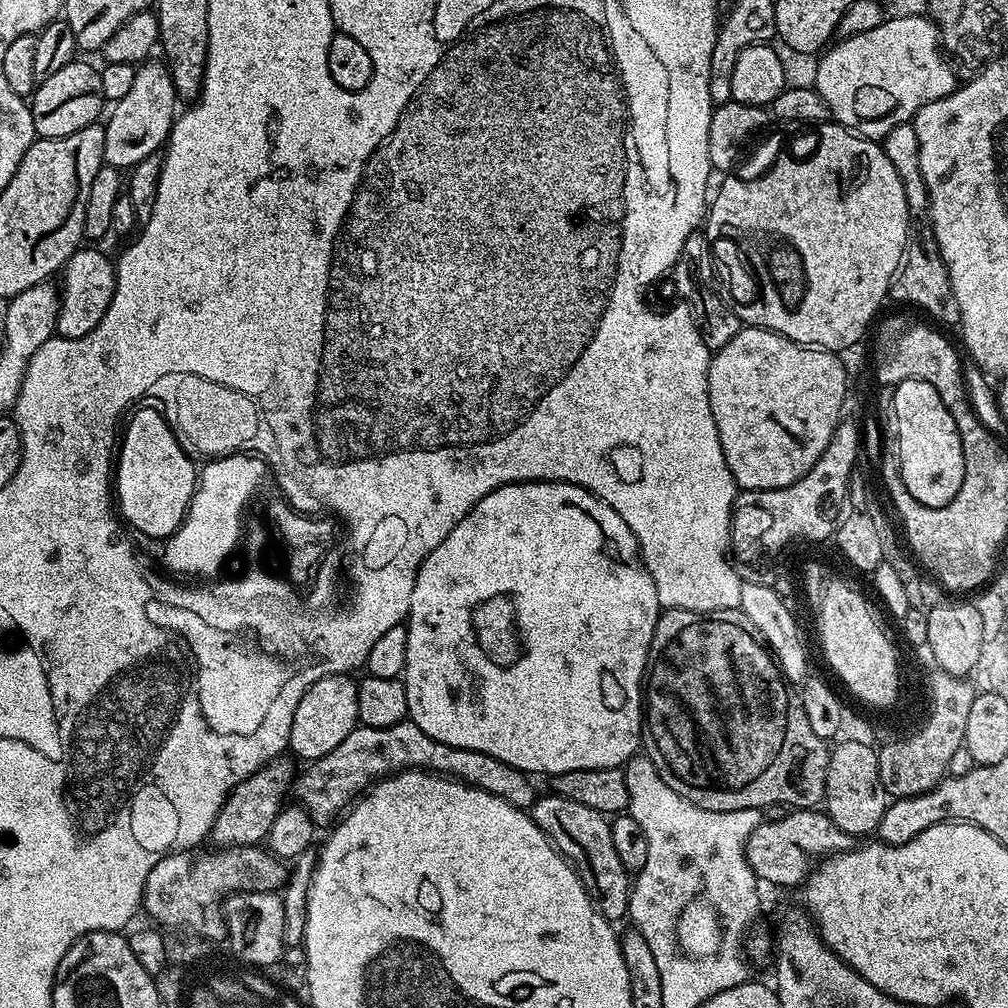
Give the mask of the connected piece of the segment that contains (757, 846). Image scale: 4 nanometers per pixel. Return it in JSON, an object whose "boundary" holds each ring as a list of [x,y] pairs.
{"boundary":[[[796,808],[788,814],[785,820],[765,819],[752,831],[744,847],[748,865],[754,870],[757,881],[764,883],[765,880],[780,888],[803,885],[817,861],[833,856],[835,852],[848,852],[854,846],[854,837],[838,830],[823,810]]]}

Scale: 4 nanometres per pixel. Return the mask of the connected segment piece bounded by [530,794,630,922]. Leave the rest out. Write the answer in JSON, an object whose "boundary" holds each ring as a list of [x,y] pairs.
{"boundary":[[[555,794],[547,795],[537,795],[532,803],[532,821],[538,826],[538,830],[546,833],[552,845],[571,864],[582,886],[586,886],[597,910],[613,922],[625,919],[628,916],[630,873],[622,866],[614,850],[614,838],[610,838],[609,817],[598,810],[590,810],[590,806],[582,806],[582,802],[570,802],[570,798]]]}

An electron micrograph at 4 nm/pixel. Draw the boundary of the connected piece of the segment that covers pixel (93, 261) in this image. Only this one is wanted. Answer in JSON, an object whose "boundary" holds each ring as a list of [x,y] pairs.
{"boundary":[[[81,246],[76,249],[76,253],[64,263],[62,269],[62,277],[64,276],[64,284],[60,288],[60,313],[56,319],[56,335],[64,337],[66,340],[74,338],[82,338],[88,336],[90,330],[94,330],[98,326],[98,322],[102,322],[102,314],[106,314],[106,310],[110,306],[110,302],[116,293],[116,266],[104,252],[99,252],[96,246]]]}

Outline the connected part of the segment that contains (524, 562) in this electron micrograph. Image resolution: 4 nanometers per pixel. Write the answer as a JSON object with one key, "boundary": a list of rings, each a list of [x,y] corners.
{"boundary":[[[525,480],[523,484],[503,484],[502,487],[486,494],[486,498],[478,501],[474,510],[470,510],[470,514],[466,514],[466,518],[462,518],[462,522],[458,522],[458,526],[454,526],[454,530],[450,530],[450,534],[446,534],[446,538],[442,542],[438,542],[438,546],[434,546],[434,550],[430,550],[430,554],[421,562],[418,574],[414,578],[414,594],[410,594],[410,610],[406,621],[408,630],[406,662],[402,673],[406,702],[408,703],[407,719],[411,720],[413,724],[417,724],[426,734],[430,734],[430,738],[434,738],[446,746],[490,754],[490,758],[498,758],[498,762],[506,762],[525,774],[533,774],[532,772],[555,774],[570,770],[619,768],[637,755],[642,744],[642,681],[648,666],[650,642],[654,638],[654,630],[661,611],[654,578],[650,578],[648,567],[644,564],[644,557],[640,555],[640,547],[630,530],[630,526],[626,526],[626,522],[622,522],[620,515],[610,506],[606,506],[606,502],[602,502],[594,494],[587,492],[586,489],[573,484],[565,484],[562,480]]]}

